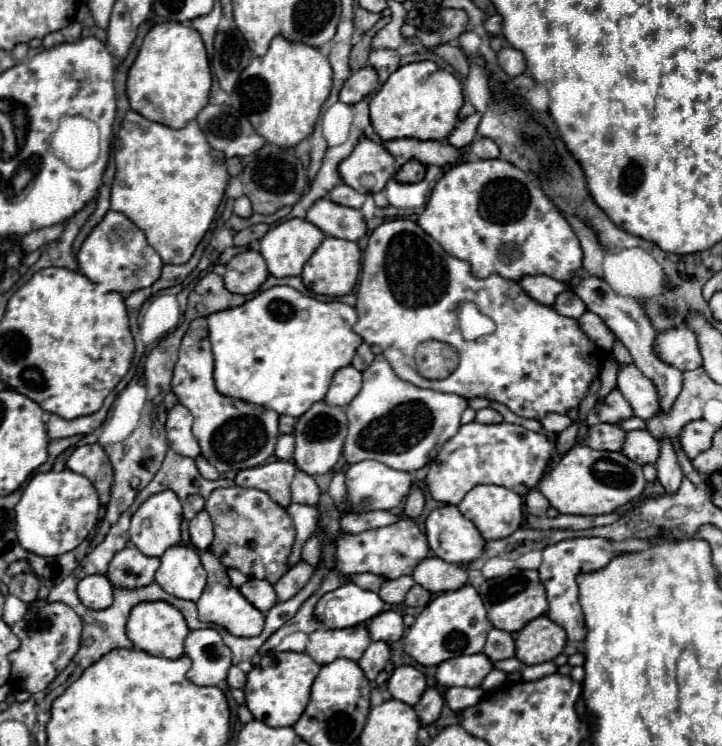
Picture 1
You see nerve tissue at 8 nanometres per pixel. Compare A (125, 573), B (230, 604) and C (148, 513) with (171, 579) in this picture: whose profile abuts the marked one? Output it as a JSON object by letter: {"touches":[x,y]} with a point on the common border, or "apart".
{"A":{"touches":[157,569]},"B":{"touches":[206,575]},"C":{"touches":[168,548]}}

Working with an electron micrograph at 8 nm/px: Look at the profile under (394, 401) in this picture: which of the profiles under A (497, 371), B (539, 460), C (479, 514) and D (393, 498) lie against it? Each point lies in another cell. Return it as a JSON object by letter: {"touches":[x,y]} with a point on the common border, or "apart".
{"A":{"touches":[420,386]},"B":{"touches":[443,444]},"C":"apart","D":{"touches":[383,464]}}

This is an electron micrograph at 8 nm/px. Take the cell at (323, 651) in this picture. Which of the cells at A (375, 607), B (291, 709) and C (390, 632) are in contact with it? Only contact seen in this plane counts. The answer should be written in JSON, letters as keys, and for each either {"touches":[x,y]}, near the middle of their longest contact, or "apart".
{"A":{"touches":[344,628]},"B":{"touches":[312,658]},"C":{"touches":[368,632]}}

